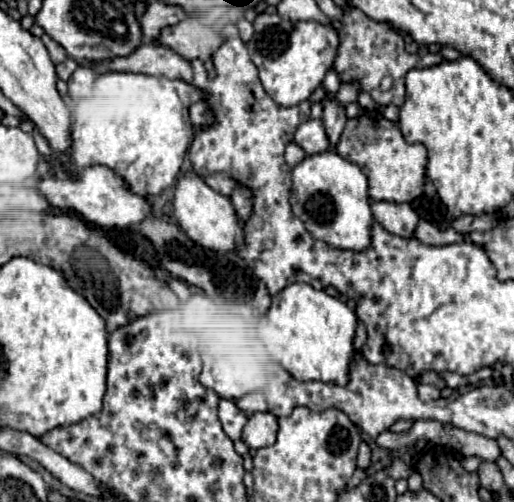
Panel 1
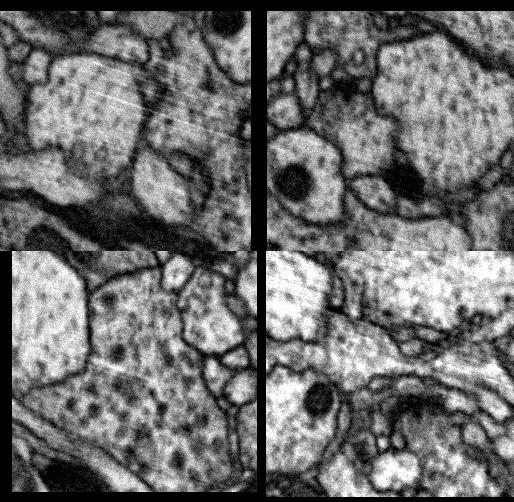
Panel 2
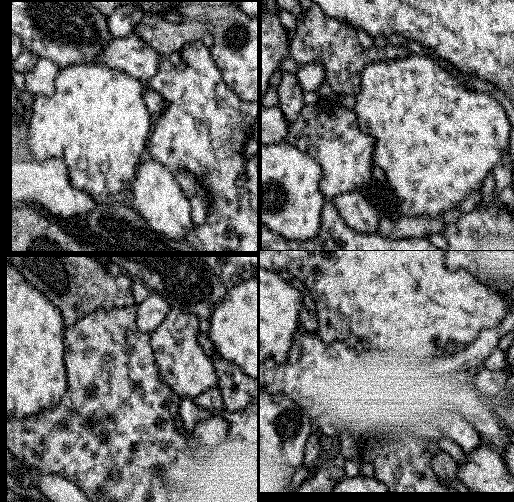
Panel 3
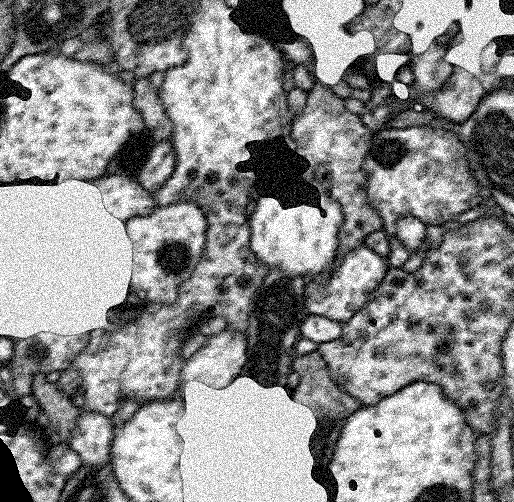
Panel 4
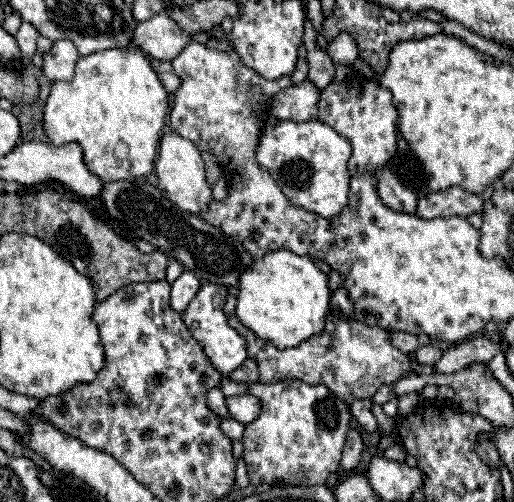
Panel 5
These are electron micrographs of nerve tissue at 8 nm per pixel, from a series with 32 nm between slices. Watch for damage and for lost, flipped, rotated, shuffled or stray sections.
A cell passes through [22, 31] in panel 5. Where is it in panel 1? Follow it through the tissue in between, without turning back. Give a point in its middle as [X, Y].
[58, 55]

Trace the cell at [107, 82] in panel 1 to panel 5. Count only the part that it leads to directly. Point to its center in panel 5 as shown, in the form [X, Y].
[116, 108]

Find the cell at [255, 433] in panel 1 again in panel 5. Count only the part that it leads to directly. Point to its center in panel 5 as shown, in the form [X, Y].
[246, 408]

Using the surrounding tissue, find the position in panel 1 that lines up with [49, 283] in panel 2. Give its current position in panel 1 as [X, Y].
[69, 321]

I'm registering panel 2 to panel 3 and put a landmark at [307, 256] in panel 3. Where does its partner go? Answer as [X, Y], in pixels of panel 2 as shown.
[332, 249]

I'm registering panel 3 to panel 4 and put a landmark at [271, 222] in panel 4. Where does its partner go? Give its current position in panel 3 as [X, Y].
[264, 291]

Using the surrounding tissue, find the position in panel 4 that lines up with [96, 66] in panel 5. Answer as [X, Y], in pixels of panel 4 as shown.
[138, 486]

